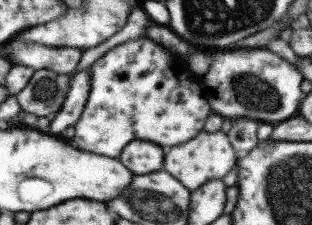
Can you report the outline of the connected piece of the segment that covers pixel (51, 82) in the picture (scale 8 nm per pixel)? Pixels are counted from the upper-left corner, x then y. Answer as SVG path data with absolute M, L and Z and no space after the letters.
M41 69L34 72L27 86L16 94L16 98L23 111L38 117L52 117L64 103L70 80L69 75Z

